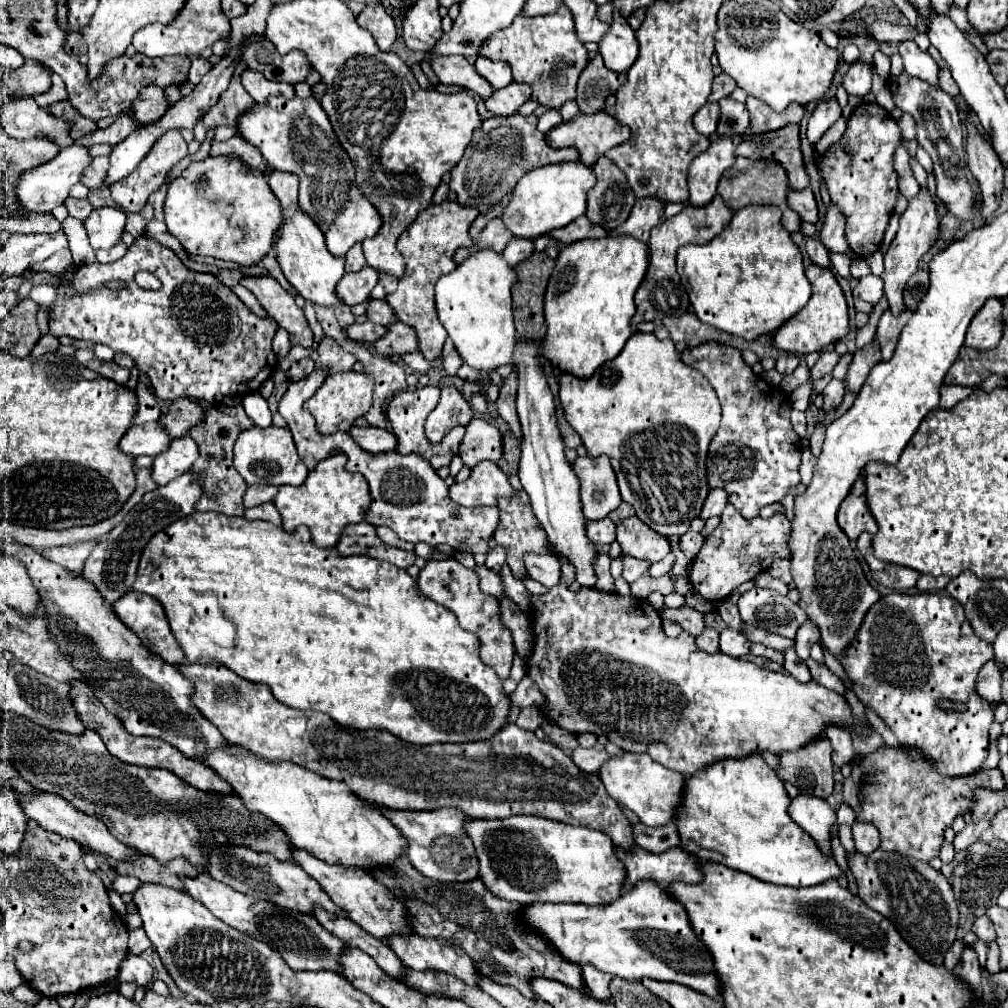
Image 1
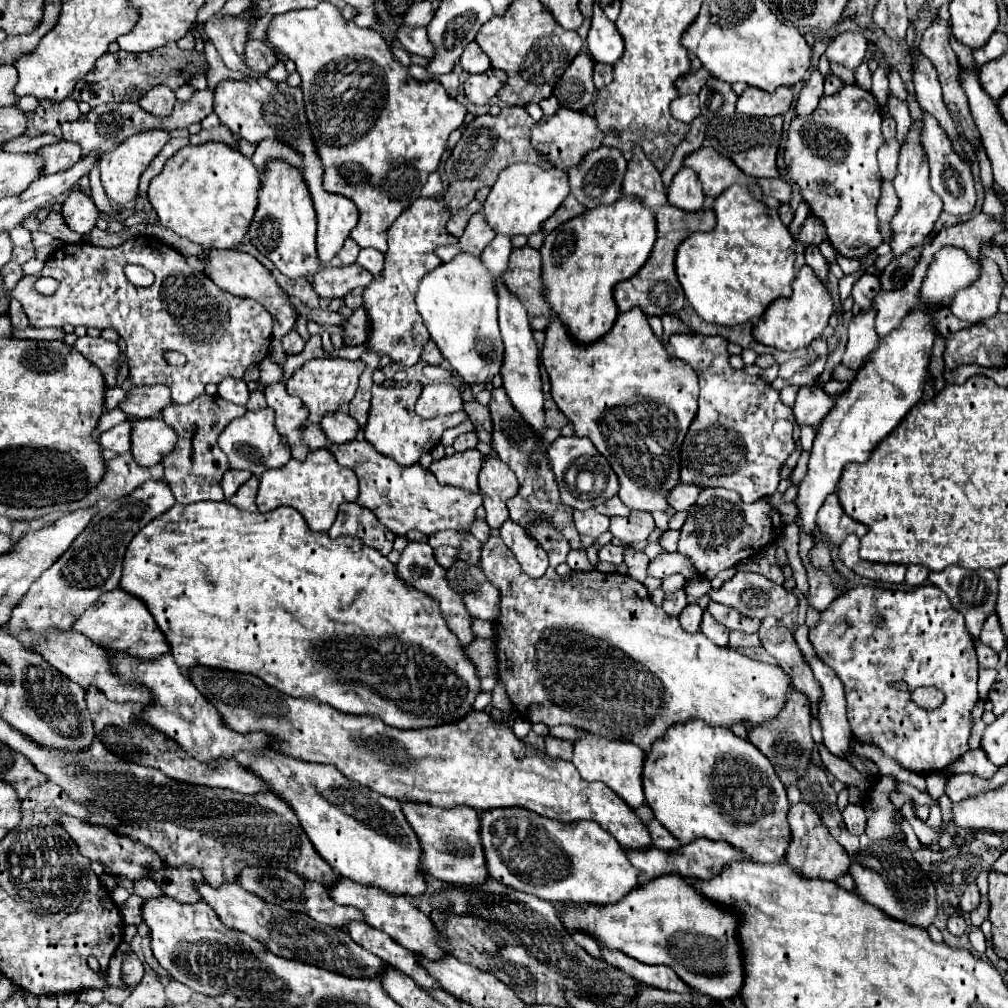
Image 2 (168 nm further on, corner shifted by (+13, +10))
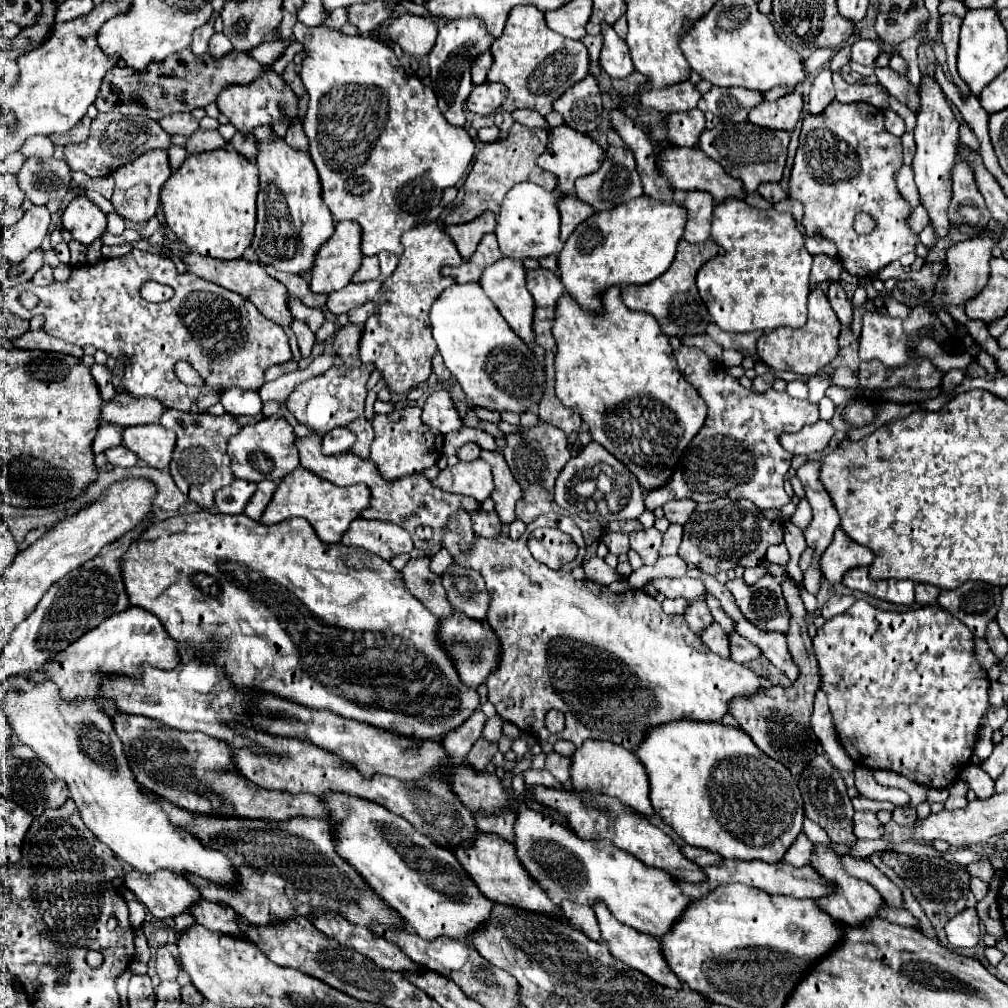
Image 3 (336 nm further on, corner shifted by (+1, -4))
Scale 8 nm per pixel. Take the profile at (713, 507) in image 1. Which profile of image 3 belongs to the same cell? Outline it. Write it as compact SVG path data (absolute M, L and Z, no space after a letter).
M680 499L680 501L668 501L662 509L664 509L664 517L670 521L670 523L680 523L684 525L686 519L690 517L690 511L696 507L694 501L690 499Z

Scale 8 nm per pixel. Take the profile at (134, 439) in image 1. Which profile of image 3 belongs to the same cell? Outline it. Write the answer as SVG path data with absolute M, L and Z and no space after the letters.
M118 445L118 447L108 449L106 451L106 459L114 467L134 467L136 461L138 461L138 457L132 451L128 451L124 445Z

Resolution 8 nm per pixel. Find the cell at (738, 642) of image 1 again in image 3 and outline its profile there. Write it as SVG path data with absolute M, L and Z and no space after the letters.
M712 623L708 625L702 633L700 633L700 639L702 643L716 655L720 655L722 659L728 659L730 655L730 643L728 643L728 637L726 633L722 631L722 627L718 627L718 623Z

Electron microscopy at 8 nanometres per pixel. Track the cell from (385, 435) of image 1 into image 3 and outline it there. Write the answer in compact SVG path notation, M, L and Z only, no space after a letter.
M334 427L334 431L328 431L322 435L322 453L324 455L338 455L346 453L350 445L354 443L354 433L346 427Z

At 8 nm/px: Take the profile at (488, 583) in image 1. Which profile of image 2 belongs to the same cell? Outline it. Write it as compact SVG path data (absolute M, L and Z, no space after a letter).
M438 547L438 549L434 549L434 557L444 569L450 569L452 563L458 559L458 553L454 547Z

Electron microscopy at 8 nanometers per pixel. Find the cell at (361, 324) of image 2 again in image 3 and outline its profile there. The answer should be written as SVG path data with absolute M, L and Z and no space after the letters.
M346 323L344 327L340 327L334 333L334 349L336 349L336 355L344 361L346 367L358 367L360 365L358 343L360 343L362 331L364 331L364 325Z

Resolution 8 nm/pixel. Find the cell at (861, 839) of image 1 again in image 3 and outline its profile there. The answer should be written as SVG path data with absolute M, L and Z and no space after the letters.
M856 811L852 817L852 825L858 839L880 839L884 833L884 827L874 811Z

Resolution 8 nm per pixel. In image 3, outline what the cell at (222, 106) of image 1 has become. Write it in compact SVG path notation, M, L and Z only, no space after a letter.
M214 33L212 39L208 41L208 53L214 59L220 59L222 55L226 55L228 51L232 51L232 43L226 39L224 33Z

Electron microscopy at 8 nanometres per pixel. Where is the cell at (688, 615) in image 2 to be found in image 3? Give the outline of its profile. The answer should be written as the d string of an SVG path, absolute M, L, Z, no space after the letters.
M704 599L690 601L684 611L686 611L686 613L684 613L684 619L686 619L688 627L690 627L694 633L702 631L702 627L708 627L708 625L714 621L712 615L710 615L710 609L706 607L706 601L704 601Z

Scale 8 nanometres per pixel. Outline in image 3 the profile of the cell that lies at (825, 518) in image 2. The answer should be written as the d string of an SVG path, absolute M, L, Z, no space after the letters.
M836 529L834 541L820 557L820 569L830 583L838 583L846 571L854 567L870 567L872 557L874 555L868 547L862 547L852 539L846 539L846 535L842 535L842 529Z

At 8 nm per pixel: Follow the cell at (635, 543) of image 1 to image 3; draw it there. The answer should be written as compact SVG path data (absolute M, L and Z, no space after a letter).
M654 527L630 533L630 547L642 557L646 565L652 565L658 559L660 543L662 543L662 533Z

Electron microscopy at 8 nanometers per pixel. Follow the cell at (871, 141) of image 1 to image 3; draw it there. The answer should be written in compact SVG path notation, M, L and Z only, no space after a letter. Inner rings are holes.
M832 101L822 113L818 115L804 115L804 125L800 133L800 145L796 151L790 183L788 183L788 197L798 199L804 203L804 217L802 227L806 237L814 237L820 233L824 239L832 241L838 247L838 259L842 267L856 275L868 277L884 269L888 263L900 259L904 253L916 251L918 235L910 229L910 203L902 199L896 187L896 171L902 167L902 141L884 129L884 115L882 109L870 103L840 103ZM858 213L872 215L876 227L868 235L860 235L854 231L852 223Z

